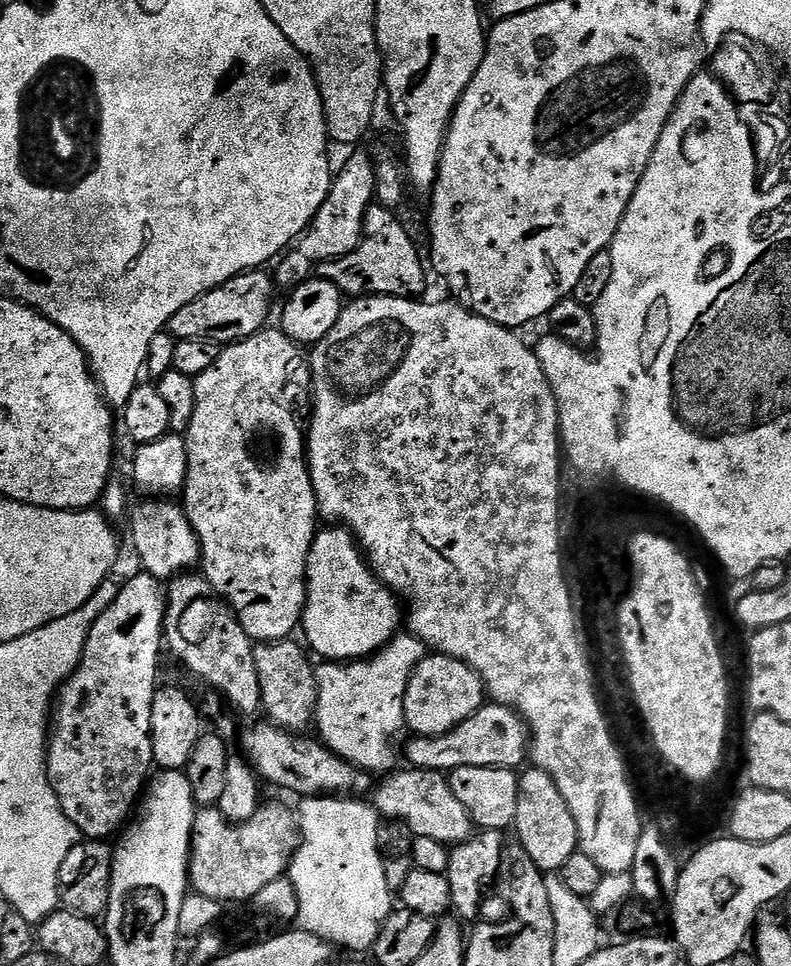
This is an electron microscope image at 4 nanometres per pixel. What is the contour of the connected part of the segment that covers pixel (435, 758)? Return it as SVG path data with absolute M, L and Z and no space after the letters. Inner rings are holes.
M485 703L466 722L441 736L412 736L408 744L408 764L426 772L453 772L458 766L490 766L520 770L530 756L528 723L515 708Z

